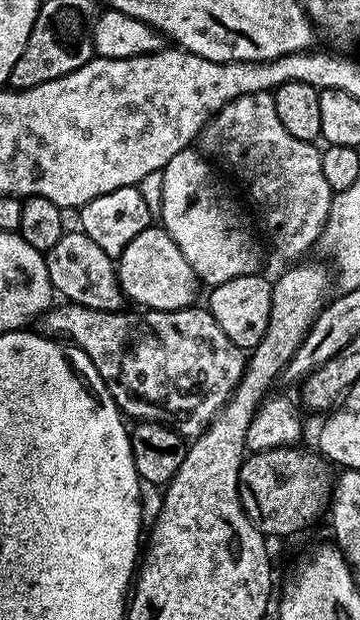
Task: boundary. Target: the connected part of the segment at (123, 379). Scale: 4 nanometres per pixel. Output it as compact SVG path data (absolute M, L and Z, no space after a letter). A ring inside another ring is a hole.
M58 303L46 310L36 322L37 332L63 342L74 344L100 371L100 379L108 387L112 399L123 414L134 413L133 420L156 421L167 425L184 439L200 436L225 407L232 391L240 383L246 370L247 354L224 331L211 315L209 308L191 307L171 313L100 311L73 303Z

